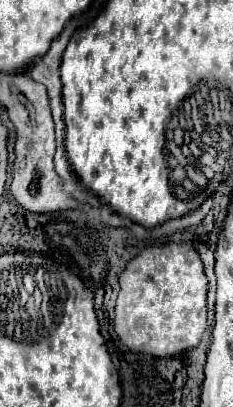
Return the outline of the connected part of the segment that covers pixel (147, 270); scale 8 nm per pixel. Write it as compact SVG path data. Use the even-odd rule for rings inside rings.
M165 242L145 248L137 254L119 276L121 292L115 302L115 332L131 352L151 354L157 358L179 356L201 342L207 326L207 276L197 250L188 243Z

